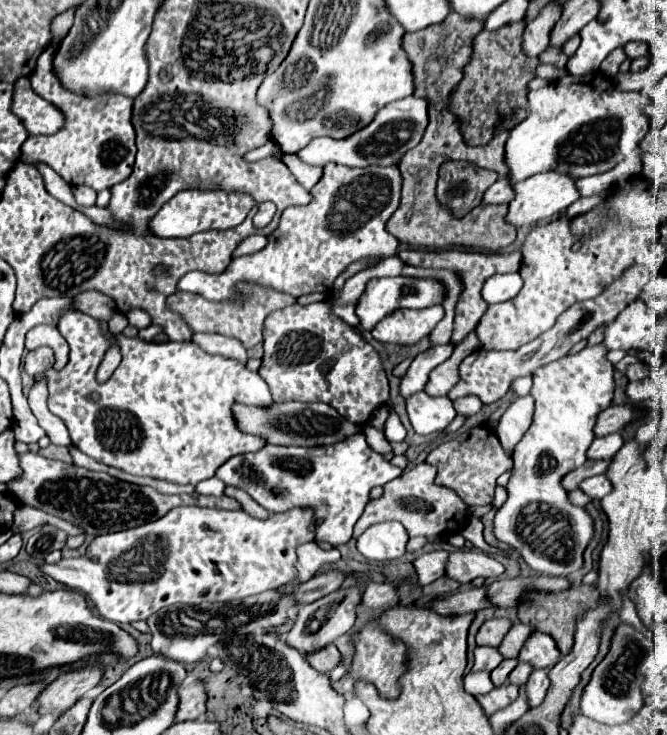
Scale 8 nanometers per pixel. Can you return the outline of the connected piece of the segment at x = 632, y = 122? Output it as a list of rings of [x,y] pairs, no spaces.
[[[603,72],[585,78],[559,78],[541,90],[529,92],[527,102],[529,114],[511,130],[505,146],[511,186],[539,172],[559,172],[571,178],[607,172],[633,152],[649,130],[649,118],[641,110],[647,104],[643,94],[619,92]]]

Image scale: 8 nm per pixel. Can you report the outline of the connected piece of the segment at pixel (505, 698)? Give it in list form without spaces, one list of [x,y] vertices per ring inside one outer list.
[[[505,684],[505,686],[493,688],[491,692],[487,692],[483,696],[477,696],[477,702],[481,704],[481,708],[487,716],[493,716],[497,710],[507,708],[517,698],[517,690],[519,688],[513,684]]]

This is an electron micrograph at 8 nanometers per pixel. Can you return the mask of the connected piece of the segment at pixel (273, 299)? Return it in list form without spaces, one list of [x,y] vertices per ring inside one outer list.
[[[259,290],[257,294],[253,294],[245,304],[223,304],[223,302],[209,302],[205,298],[201,298],[199,294],[191,294],[191,292],[175,292],[167,298],[167,306],[169,310],[177,312],[185,324],[193,330],[193,332],[211,332],[211,334],[223,334],[223,336],[231,336],[237,338],[245,348],[253,348],[255,344],[263,342],[263,324],[265,318],[275,312],[281,310],[285,306],[295,304],[295,298],[283,292],[275,292],[275,290]]]

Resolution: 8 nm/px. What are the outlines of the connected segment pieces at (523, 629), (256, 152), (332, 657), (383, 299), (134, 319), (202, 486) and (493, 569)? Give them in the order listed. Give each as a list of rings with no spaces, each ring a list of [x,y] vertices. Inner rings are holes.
[[[515,624],[515,626],[511,626],[511,630],[507,632],[505,640],[503,640],[501,646],[499,646],[499,652],[503,654],[503,658],[517,658],[521,646],[525,644],[527,636],[529,636],[533,630],[535,630],[535,628],[531,628],[531,626],[527,626],[527,624]]]
[[[269,140],[265,145],[249,151],[245,154],[244,159],[253,162],[271,155],[273,155],[273,140]]]
[[[325,646],[323,650],[319,652],[313,652],[307,656],[309,664],[317,670],[317,672],[323,672],[323,674],[329,674],[339,662],[341,662],[341,652],[337,650],[337,646]]]
[[[405,276],[373,278],[371,282],[367,282],[367,288],[361,294],[361,298],[355,306],[355,314],[361,322],[359,326],[369,332],[383,316],[387,316],[389,312],[393,312],[397,308],[425,308],[425,306],[441,304],[441,298],[443,298],[443,288],[441,288],[441,284],[437,284],[433,280],[419,280],[419,278],[405,278]]]
[[[131,310],[131,312],[127,314],[127,318],[129,318],[129,324],[135,326],[137,330],[151,326],[151,316],[149,316],[147,312],[143,312],[143,310]]]
[[[209,478],[209,480],[203,480],[197,484],[197,492],[203,494],[203,496],[223,496],[225,492],[225,484],[219,480],[219,478]]]
[[[459,550],[449,556],[447,562],[447,576],[457,580],[459,584],[473,582],[477,576],[483,578],[497,578],[503,574],[503,564],[491,558],[489,554],[483,554],[479,550]]]

